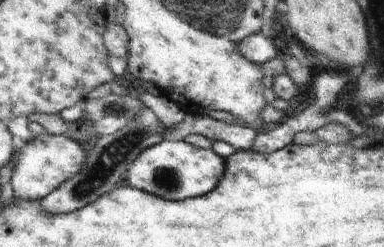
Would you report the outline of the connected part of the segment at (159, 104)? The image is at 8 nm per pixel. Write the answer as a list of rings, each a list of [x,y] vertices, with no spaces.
[[[130,85],[125,87],[155,114],[163,130],[162,137],[176,124],[181,123],[186,116],[186,113],[177,103],[161,94],[156,97],[144,92],[142,88],[134,88]]]

